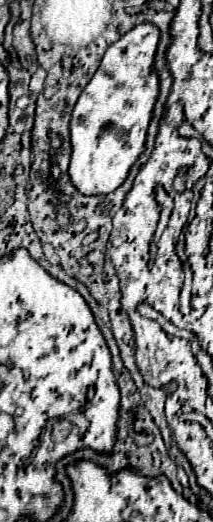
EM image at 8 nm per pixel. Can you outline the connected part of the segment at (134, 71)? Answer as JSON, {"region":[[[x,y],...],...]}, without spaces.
{"region":[[[141,23],[133,27],[129,33],[125,33],[117,43],[113,43],[107,49],[97,73],[91,77],[87,87],[81,91],[73,107],[71,123],[69,123],[71,149],[73,149],[71,163],[69,163],[69,177],[81,195],[113,193],[127,179],[131,165],[137,161],[137,157],[145,149],[147,127],[151,121],[153,105],[159,95],[159,79],[155,77],[155,71],[153,71],[157,41],[159,41],[159,29],[151,23]]]}

